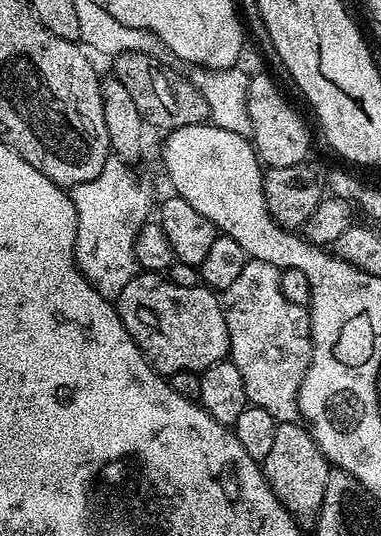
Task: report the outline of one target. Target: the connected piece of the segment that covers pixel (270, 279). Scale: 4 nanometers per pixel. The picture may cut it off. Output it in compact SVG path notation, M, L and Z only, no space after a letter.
M262 259L247 260L243 269L240 271L239 277L234 283L225 290L224 296L221 298L220 304L226 315L226 330L230 336L230 347L228 350L229 360L234 362L236 371L240 371L240 379L244 379L244 391L246 392L246 400L249 404L256 407L264 407L264 411L268 411L268 415L272 415L272 419L279 423L284 421L298 421L300 414L298 411L298 392L300 391L307 371L314 359L314 339L310 332L310 315L303 306L289 302L282 294L280 269L274 265L269 265L266 261L258 261Z

